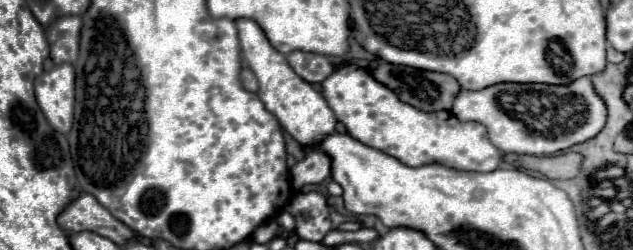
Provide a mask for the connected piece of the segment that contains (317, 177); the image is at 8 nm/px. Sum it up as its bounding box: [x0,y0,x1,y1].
[290,151,330,191]

